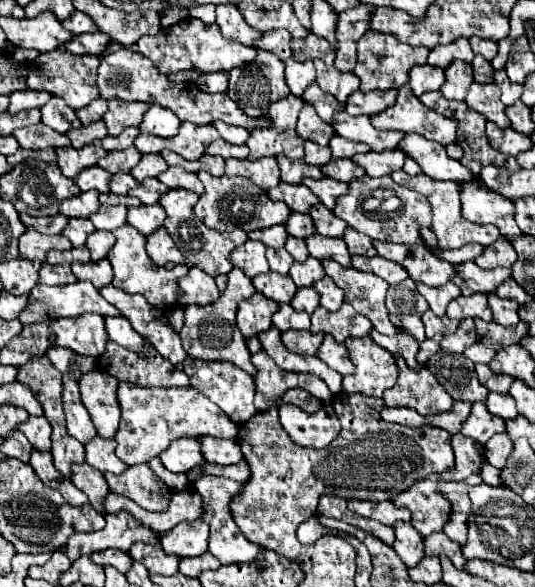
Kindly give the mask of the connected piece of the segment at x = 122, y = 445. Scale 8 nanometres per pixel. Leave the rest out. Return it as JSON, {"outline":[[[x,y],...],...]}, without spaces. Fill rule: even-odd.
{"outline":[[[122,381],[118,385],[118,403],[122,409],[120,427],[116,433],[116,455],[126,465],[148,463],[152,457],[158,457],[174,439],[180,437],[220,437],[236,439],[240,427],[230,421],[224,411],[204,397],[194,387],[190,389],[148,389]],[[190,431],[226,431],[226,433],[190,433]]]}

